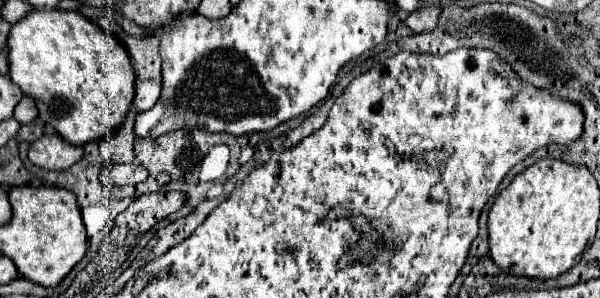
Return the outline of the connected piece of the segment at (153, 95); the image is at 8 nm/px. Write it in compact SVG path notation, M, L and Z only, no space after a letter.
M148 79L140 81L136 85L136 99L134 99L134 111L146 111L152 107L160 97L160 81Z

